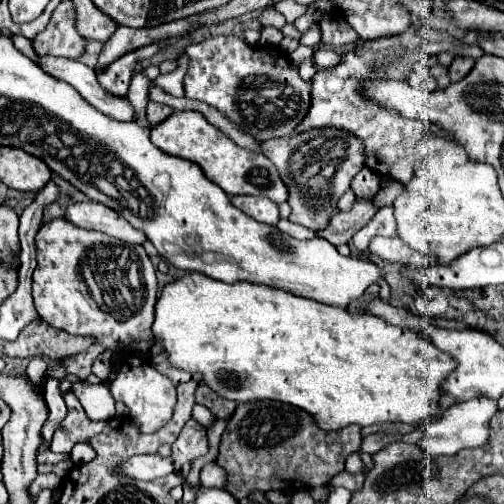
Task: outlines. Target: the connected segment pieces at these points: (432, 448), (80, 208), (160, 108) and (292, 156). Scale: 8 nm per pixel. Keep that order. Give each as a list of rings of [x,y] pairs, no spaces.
[[[473,398],[467,402],[459,402],[447,408],[437,422],[431,422],[419,448],[431,456],[453,456],[463,448],[475,448],[487,442],[489,438],[489,420],[497,412],[497,404],[489,402],[489,398]]]
[[[93,200],[71,204],[65,212],[65,218],[79,228],[109,234],[125,244],[143,244],[147,240],[147,236],[141,230],[135,230],[121,214]]]
[[[149,102],[149,106],[147,106],[147,120],[149,120],[151,128],[157,126],[157,124],[161,124],[163,120],[167,120],[171,114],[173,114],[171,106],[157,104],[157,102]]]
[[[311,128],[305,132],[299,132],[297,136],[285,136],[285,138],[271,138],[261,142],[261,152],[277,166],[283,182],[287,184],[289,190],[289,206],[291,206],[291,216],[289,220],[305,226],[309,230],[321,230],[321,226],[329,224],[331,214],[337,210],[337,200],[345,194],[349,188],[353,176],[365,166],[365,150],[363,142],[347,130],[339,128]]]

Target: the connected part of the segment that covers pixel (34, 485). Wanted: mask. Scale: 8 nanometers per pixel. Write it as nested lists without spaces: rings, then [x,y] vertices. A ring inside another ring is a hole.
[[[37,474],[37,478],[29,484],[29,494],[37,496],[43,488],[55,490],[59,486],[59,482],[61,482],[61,478],[55,476],[55,474]]]

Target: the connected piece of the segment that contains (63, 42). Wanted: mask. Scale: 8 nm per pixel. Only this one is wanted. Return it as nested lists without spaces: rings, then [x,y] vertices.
[[[63,2],[61,12],[55,12],[47,28],[31,40],[35,54],[77,60],[85,52],[85,38],[77,32],[75,22],[77,16],[73,2]]]

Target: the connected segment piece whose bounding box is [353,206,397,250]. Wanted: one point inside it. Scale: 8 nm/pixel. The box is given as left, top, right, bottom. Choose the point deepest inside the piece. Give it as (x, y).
(382, 224)

